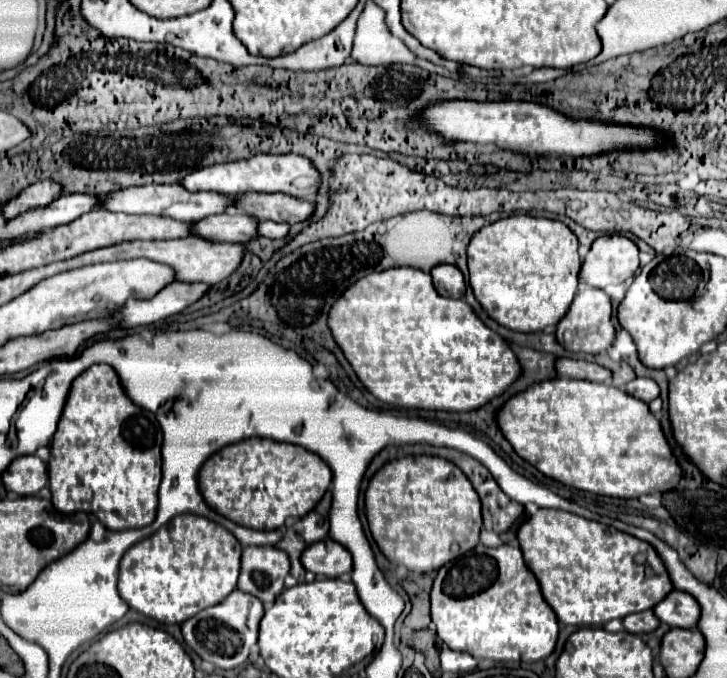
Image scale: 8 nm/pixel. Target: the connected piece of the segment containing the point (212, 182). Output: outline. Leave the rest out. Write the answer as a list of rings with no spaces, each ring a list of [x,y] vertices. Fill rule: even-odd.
[[[286,153],[286,155],[254,155],[250,159],[240,159],[234,163],[212,165],[202,171],[194,171],[186,175],[180,185],[188,191],[216,191],[220,195],[246,195],[246,193],[286,193],[296,199],[314,201],[320,189],[320,173],[316,165],[302,155]],[[308,193],[312,195],[308,195]]]

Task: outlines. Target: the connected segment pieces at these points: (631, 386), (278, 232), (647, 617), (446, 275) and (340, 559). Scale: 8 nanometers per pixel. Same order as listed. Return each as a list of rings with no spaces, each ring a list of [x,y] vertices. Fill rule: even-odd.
[[[634,379],[626,385],[626,391],[636,399],[642,399],[644,403],[650,403],[660,395],[660,387],[654,379]]]
[[[262,221],[258,225],[258,233],[262,237],[268,237],[268,239],[284,239],[290,231],[290,225],[286,223],[274,223],[274,221]]]
[[[642,611],[642,613],[634,613],[628,615],[624,619],[624,627],[628,633],[636,633],[636,635],[646,635],[652,633],[654,629],[660,627],[658,617],[654,615],[654,611]]]
[[[438,265],[434,267],[434,271],[430,271],[432,279],[434,279],[434,287],[442,297],[450,297],[450,299],[462,299],[466,293],[466,283],[464,283],[464,275],[458,267],[454,265]]]
[[[324,539],[302,553],[302,565],[316,575],[340,577],[352,571],[352,555],[338,541]]]

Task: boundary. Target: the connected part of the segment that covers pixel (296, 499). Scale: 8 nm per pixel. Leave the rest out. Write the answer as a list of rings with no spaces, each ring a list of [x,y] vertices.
[[[250,437],[226,445],[218,453],[214,453],[202,465],[198,481],[206,503],[226,519],[238,525],[246,525],[250,529],[280,529],[288,517],[302,517],[306,515],[306,511],[312,511],[318,505],[318,499],[322,499],[322,495],[332,483],[332,469],[318,455],[298,445],[278,443],[262,437]]]

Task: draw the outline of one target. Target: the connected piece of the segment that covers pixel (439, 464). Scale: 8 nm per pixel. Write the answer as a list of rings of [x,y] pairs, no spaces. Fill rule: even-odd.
[[[416,455],[386,463],[368,483],[366,517],[380,551],[410,571],[436,571],[470,551],[482,529],[482,503],[462,471],[442,457]]]

